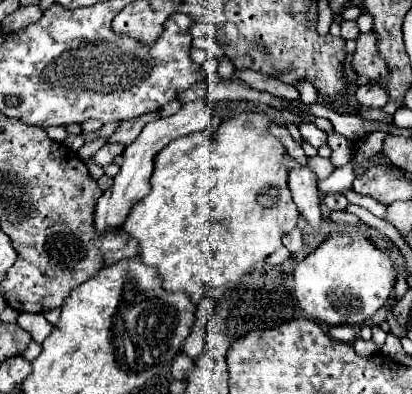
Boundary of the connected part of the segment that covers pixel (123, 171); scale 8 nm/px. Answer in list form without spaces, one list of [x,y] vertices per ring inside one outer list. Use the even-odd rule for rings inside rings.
[[[197,99],[195,103],[187,103],[183,105],[175,115],[171,117],[163,117],[163,119],[155,119],[151,123],[145,125],[145,129],[141,131],[141,135],[125,147],[125,153],[123,153],[123,165],[119,169],[119,173],[113,177],[115,183],[97,199],[97,209],[95,209],[95,229],[99,233],[103,233],[105,229],[109,227],[119,227],[123,225],[123,221],[127,219],[133,203],[137,199],[143,199],[143,195],[149,193],[149,177],[153,173],[153,161],[155,161],[155,155],[165,147],[169,145],[171,141],[175,141],[177,137],[187,137],[195,131],[201,131],[205,129],[205,125],[209,123],[209,117],[211,117],[213,109],[207,105],[205,99]]]

